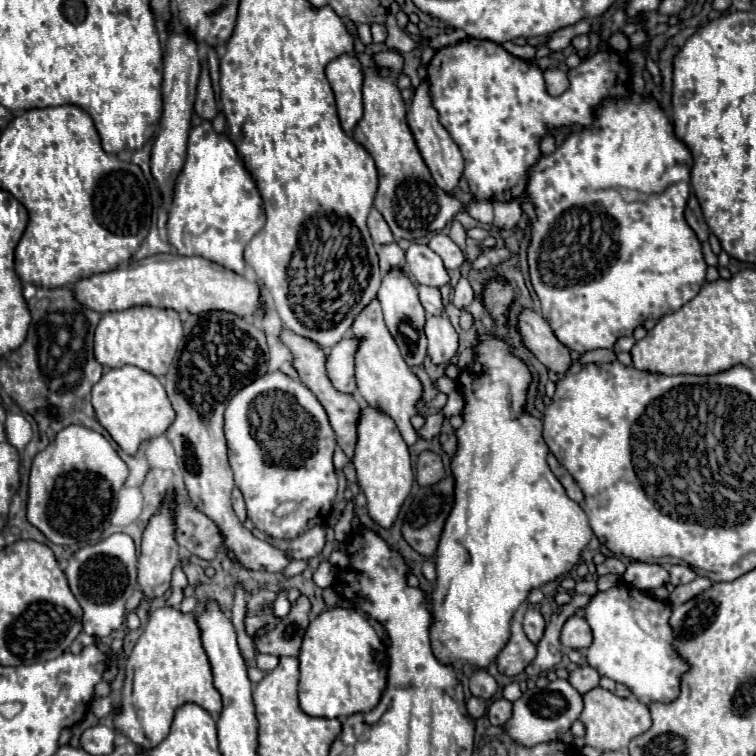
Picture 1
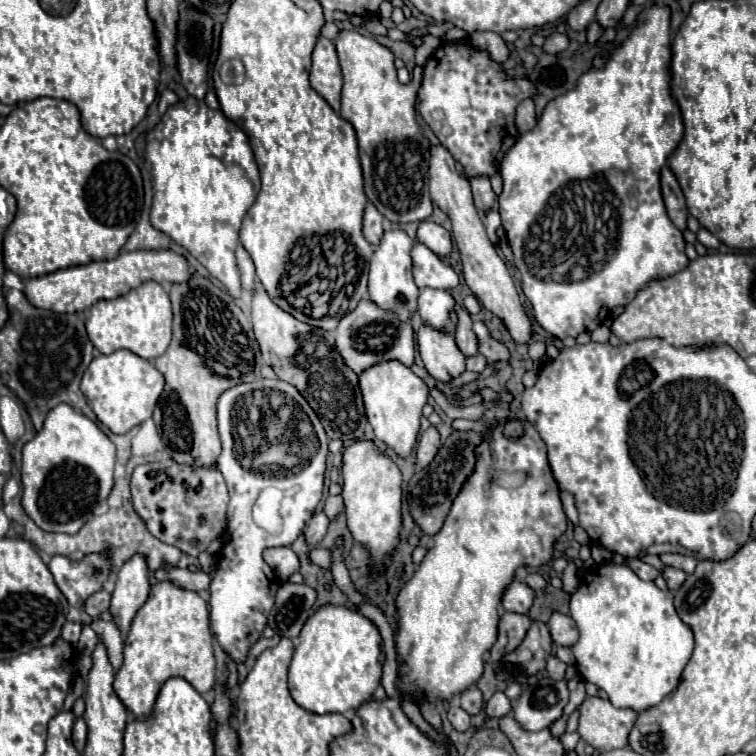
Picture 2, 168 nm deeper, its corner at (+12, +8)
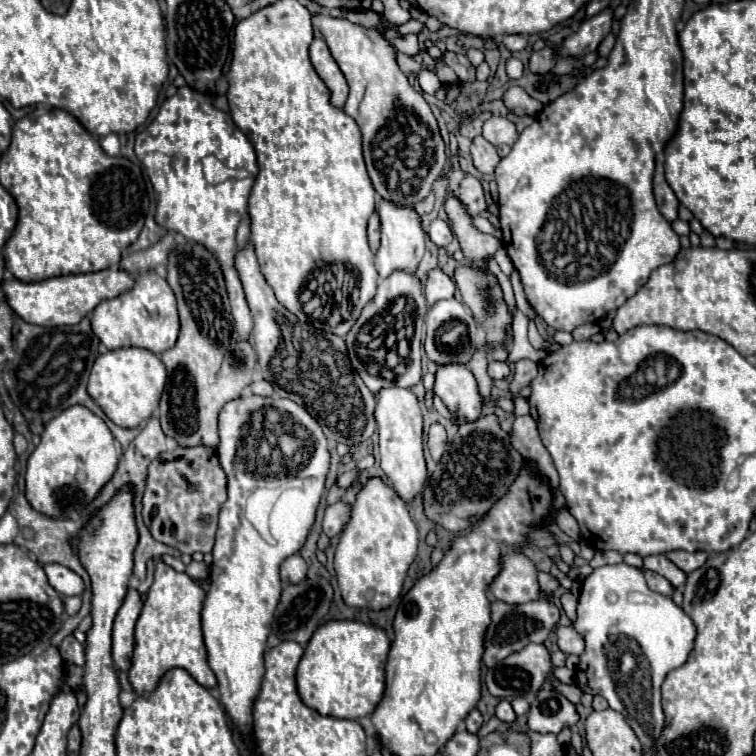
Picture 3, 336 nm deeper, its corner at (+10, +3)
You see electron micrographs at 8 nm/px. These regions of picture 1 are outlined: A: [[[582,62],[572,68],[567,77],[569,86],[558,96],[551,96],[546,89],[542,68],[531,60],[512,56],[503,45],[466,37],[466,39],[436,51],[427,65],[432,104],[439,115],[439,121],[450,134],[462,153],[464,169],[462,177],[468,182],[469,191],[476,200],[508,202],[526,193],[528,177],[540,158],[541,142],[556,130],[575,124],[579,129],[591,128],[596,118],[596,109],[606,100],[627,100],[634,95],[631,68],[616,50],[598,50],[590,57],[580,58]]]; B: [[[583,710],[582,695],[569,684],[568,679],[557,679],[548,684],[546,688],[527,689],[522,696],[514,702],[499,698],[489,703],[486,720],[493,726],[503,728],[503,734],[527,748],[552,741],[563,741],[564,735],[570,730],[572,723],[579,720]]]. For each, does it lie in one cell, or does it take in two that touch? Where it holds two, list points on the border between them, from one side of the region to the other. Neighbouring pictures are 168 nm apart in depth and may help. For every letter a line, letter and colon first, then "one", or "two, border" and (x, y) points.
A: one
B: two, border (512, 702), (511, 713), (503, 729)

